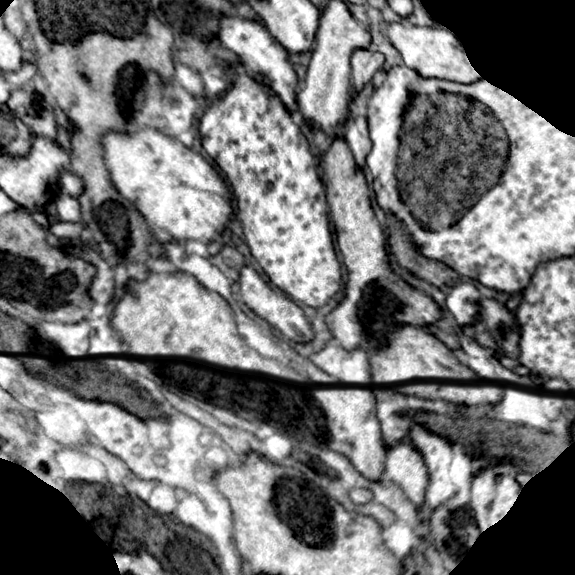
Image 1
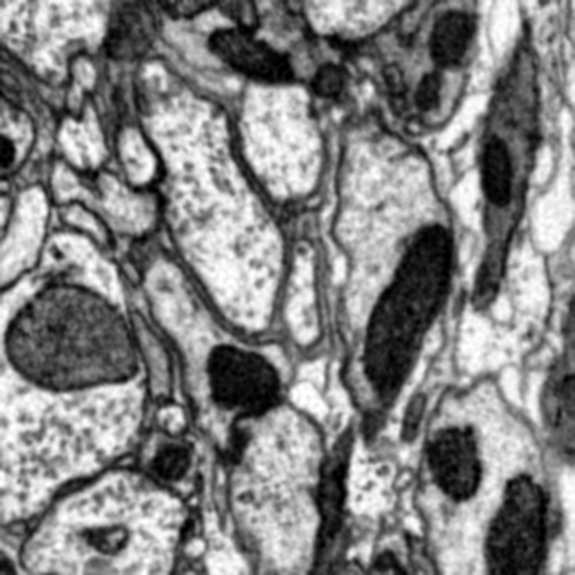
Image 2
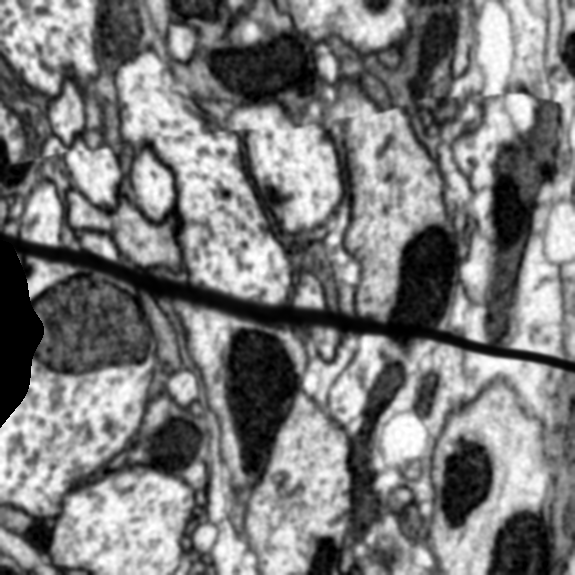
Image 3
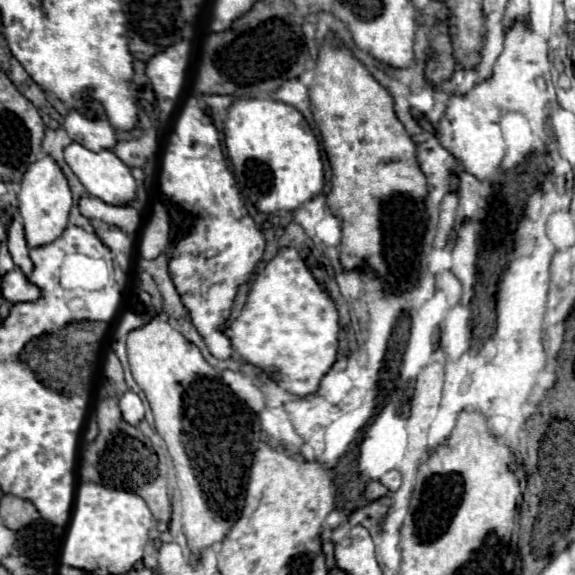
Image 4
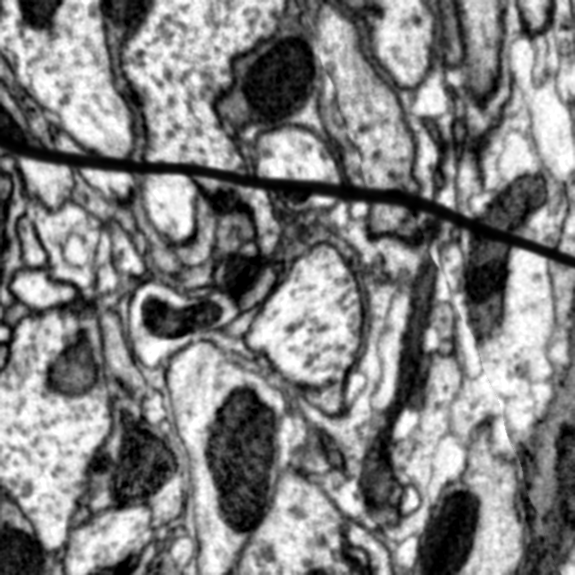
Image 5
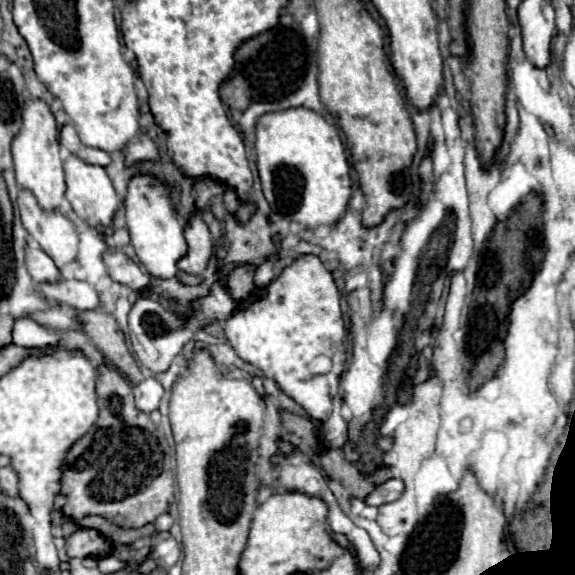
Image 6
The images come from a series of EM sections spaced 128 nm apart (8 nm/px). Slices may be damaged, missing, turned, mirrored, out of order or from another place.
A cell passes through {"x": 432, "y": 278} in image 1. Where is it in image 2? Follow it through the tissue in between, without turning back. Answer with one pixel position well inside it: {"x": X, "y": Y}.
{"x": 154, "y": 351}

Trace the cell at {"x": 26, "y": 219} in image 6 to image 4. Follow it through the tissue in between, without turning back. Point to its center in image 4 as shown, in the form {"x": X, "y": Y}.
{"x": 47, "y": 446}

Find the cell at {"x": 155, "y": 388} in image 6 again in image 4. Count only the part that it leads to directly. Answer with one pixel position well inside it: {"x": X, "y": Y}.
{"x": 132, "y": 407}

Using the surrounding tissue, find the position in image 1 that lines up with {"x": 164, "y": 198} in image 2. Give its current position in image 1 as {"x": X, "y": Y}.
{"x": 296, "y": 142}

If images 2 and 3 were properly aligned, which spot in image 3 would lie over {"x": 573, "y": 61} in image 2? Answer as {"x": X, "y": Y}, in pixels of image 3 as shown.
{"x": 560, "y": 65}

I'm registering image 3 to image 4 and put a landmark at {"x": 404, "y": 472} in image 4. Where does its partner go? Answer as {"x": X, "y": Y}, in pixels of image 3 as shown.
{"x": 426, "y": 466}

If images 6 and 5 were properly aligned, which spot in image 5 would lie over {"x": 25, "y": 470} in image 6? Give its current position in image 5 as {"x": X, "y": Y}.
{"x": 31, "y": 483}

